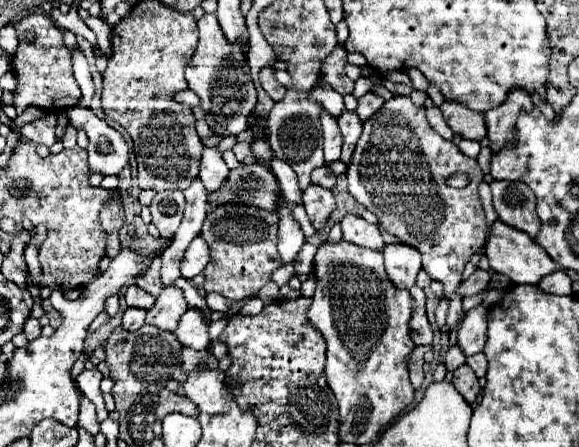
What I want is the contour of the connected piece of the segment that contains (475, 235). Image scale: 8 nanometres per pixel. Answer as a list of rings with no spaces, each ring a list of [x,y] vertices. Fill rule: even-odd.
[[[394,97],[386,101],[378,113],[374,113],[370,119],[364,121],[364,129],[356,143],[346,177],[348,177],[348,193],[378,217],[378,227],[394,235],[400,243],[418,249],[422,253],[422,269],[428,273],[428,277],[444,283],[444,299],[448,301],[450,309],[448,325],[454,327],[462,315],[460,307],[462,297],[456,291],[462,281],[464,265],[486,243],[486,219],[478,197],[478,185],[482,183],[484,173],[478,167],[476,159],[462,155],[452,141],[442,139],[428,125],[424,107],[416,107],[410,101],[410,97]],[[454,173],[470,175],[470,185],[464,189],[448,187],[446,179]]]

